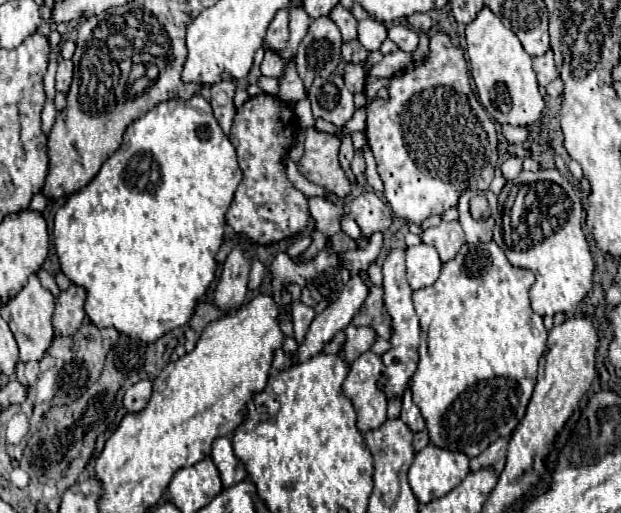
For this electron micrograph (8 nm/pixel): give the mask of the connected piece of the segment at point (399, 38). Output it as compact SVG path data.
M395 24L389 28L389 38L405 52L415 52L417 44L419 44L419 32L409 28L409 26L403 26L403 24Z

